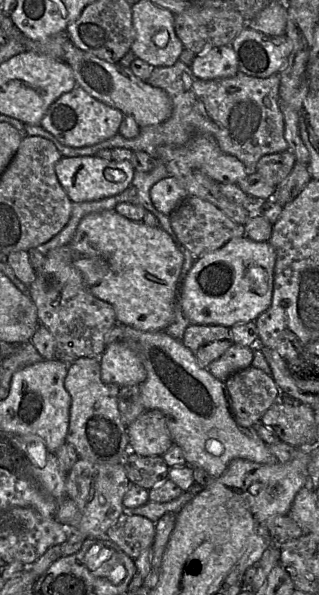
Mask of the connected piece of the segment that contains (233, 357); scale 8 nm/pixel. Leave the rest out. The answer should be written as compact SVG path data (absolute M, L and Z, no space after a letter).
M233 344L223 355L212 362L208 371L218 380L225 382L233 373L251 366L253 347Z

